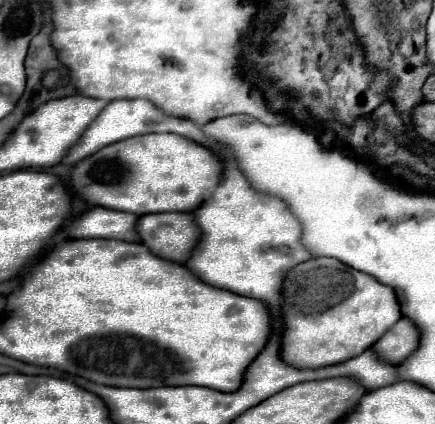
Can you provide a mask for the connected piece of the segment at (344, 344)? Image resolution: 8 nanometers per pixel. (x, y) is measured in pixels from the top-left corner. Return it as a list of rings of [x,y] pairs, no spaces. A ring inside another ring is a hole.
[[[310,258],[284,274],[284,336],[280,358],[294,368],[340,364],[368,350],[402,318],[396,294],[372,276],[352,270],[336,258]]]

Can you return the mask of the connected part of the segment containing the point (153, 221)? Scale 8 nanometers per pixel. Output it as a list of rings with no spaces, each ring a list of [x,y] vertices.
[[[170,212],[170,214],[140,218],[142,244],[164,260],[184,264],[192,248],[196,246],[198,236],[200,230],[194,224],[194,216],[186,212]]]

